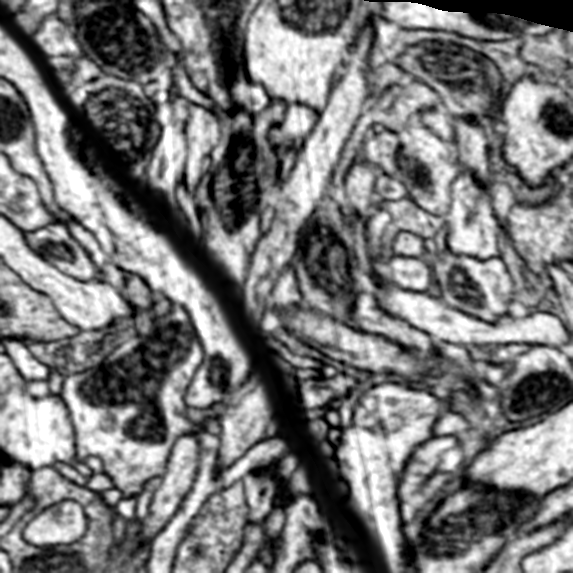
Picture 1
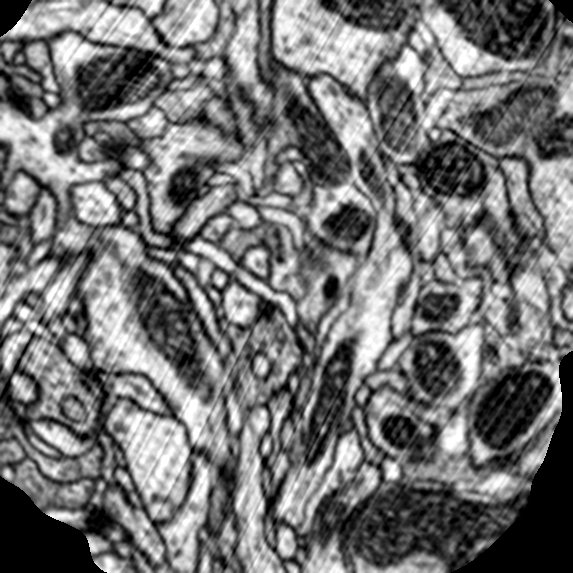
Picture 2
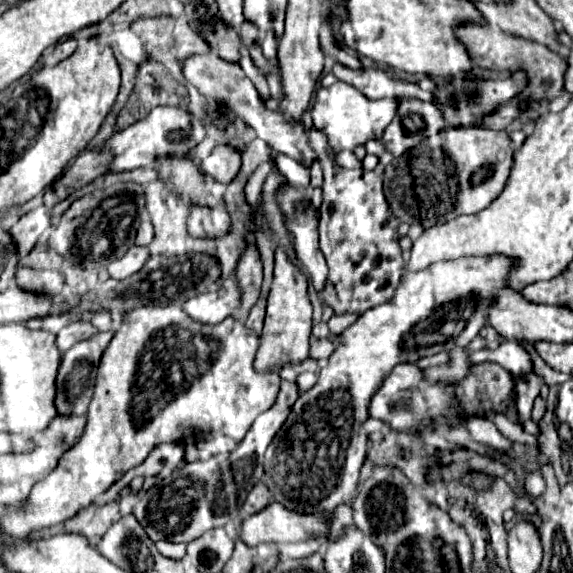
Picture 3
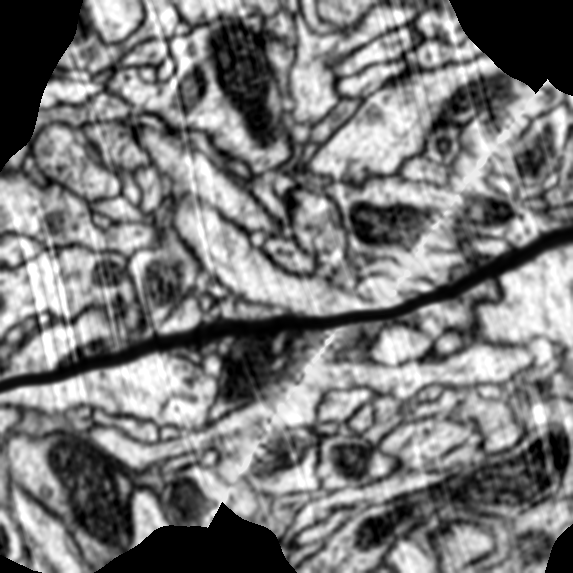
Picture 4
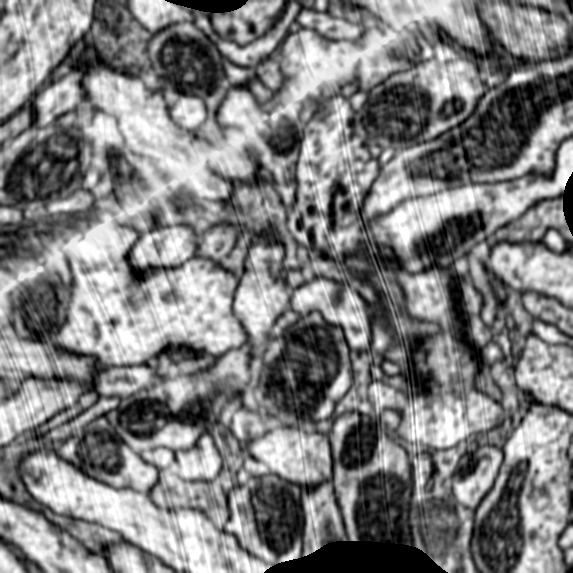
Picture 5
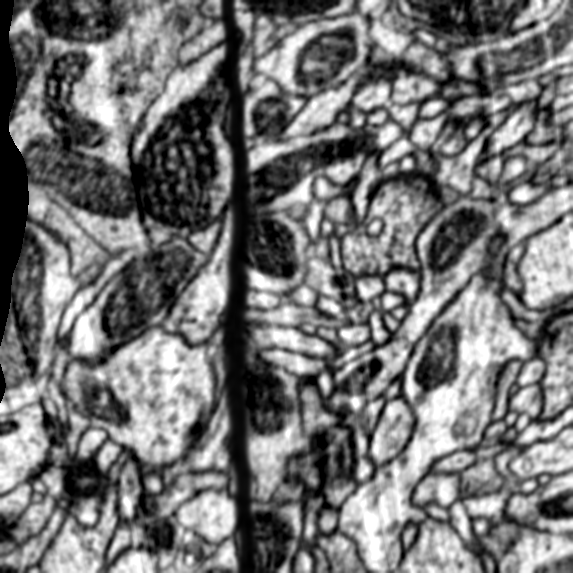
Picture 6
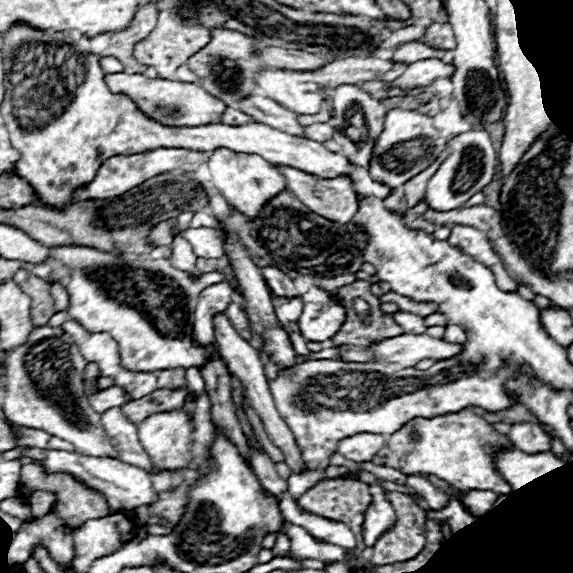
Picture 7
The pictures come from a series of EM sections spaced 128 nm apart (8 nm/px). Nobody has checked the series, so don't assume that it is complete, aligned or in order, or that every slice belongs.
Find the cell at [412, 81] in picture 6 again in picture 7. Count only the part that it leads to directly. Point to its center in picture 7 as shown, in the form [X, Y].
[468, 241]

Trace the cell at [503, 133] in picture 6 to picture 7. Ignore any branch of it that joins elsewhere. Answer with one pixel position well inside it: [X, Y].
[560, 327]

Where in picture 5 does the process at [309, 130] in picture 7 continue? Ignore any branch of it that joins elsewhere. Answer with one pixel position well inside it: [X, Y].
[202, 184]

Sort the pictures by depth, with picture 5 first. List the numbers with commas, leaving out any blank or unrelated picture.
5, 3, 1, 4, 7, 2, 6

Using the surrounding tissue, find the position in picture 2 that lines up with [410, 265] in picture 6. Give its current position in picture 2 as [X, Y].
[233, 320]

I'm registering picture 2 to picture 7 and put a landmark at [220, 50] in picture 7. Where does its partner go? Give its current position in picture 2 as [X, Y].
[473, 158]

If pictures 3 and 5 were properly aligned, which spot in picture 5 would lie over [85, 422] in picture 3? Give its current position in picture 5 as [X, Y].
[59, 339]

